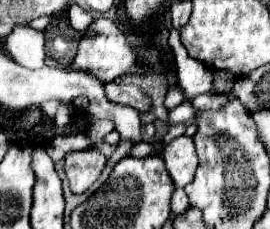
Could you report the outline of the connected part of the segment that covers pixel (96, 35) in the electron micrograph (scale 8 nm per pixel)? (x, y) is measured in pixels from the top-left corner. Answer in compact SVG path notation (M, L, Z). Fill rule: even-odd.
M104 17L94 19L94 21L90 23L90 27L86 29L84 37L80 39L74 65L76 65L80 71L86 71L88 75L96 77L102 85L112 83L112 81L116 81L118 77L122 77L122 75L126 75L126 73L142 73L142 71L144 71L144 69L138 65L138 55L136 55L136 51L126 43L124 33L122 33L110 19L104 19Z

